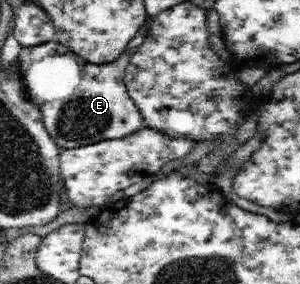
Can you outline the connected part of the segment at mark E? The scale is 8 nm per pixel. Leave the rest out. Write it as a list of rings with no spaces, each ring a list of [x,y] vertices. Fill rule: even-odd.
[[[148,21],[139,28],[119,58],[99,65],[72,56],[69,49],[65,50],[66,60],[41,64],[41,46],[21,47],[17,61],[26,94],[29,101],[39,107],[44,127],[61,150],[125,137],[143,127],[141,113],[128,95],[124,76],[131,55],[141,46],[147,33]]]

